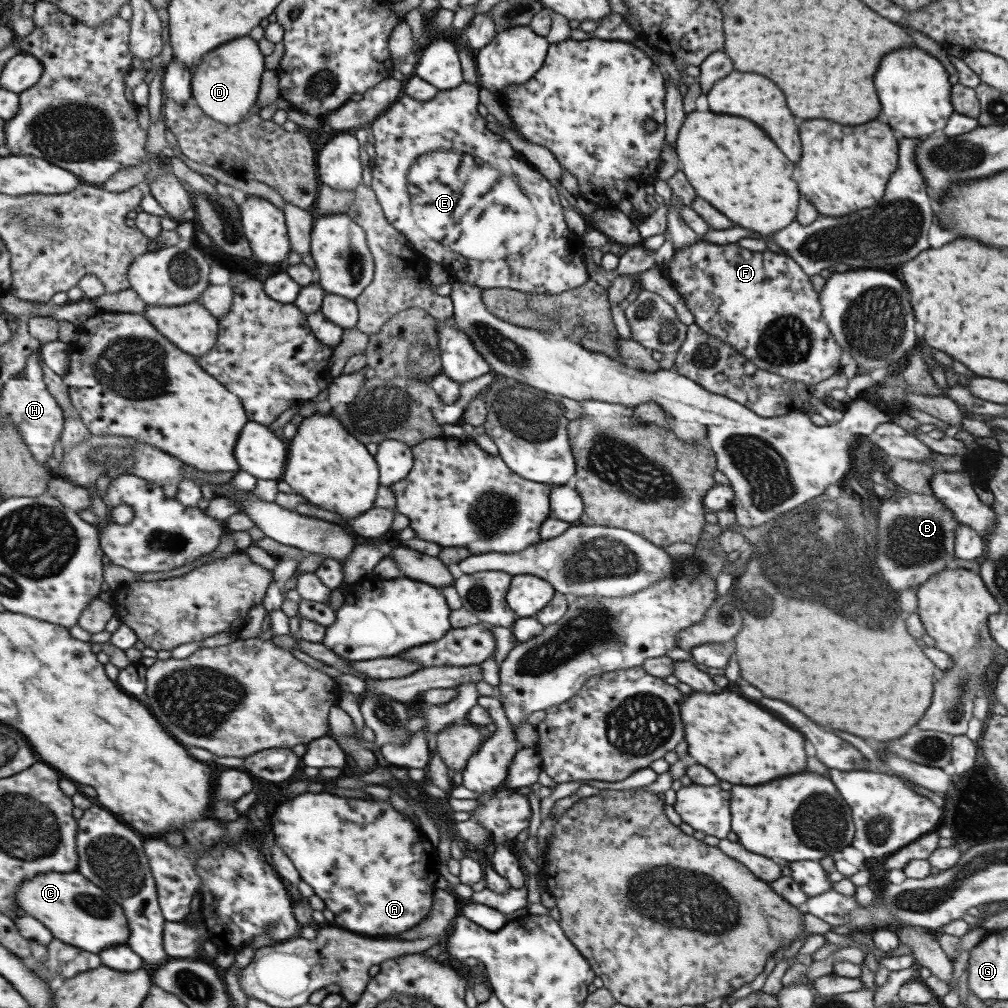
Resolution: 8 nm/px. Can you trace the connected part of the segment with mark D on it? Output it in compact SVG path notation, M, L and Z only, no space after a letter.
M249 36L235 38L210 53L203 54L190 74L190 93L195 105L215 122L234 125L243 121L249 116L249 109L257 100L261 76L266 70L263 61L258 44Z

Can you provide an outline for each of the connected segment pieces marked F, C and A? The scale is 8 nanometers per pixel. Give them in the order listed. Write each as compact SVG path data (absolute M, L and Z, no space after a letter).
M697 238L693 244L675 249L670 260L665 264L660 263L660 266L672 289L685 300L686 307L694 317L694 324L753 361L759 370L810 387L839 372L838 360L842 348L837 346L823 321L818 294L813 291L809 277L801 267L785 253L779 254L769 249L751 252L737 244L723 246Z
M76 870L68 873L37 873L31 880L18 884L14 901L26 915L41 922L56 938L81 950L98 954L108 946L125 943L129 931L122 908L98 886Z
M299 794L297 798L289 800L289 804L281 804L275 808L275 812L269 816L269 824L267 824L267 834L274 841L292 862L297 870L300 880L306 882L313 890L313 894L318 896L325 905L333 913L332 925L337 924L341 929L357 934L367 934L367 936L377 936L377 934L399 934L405 932L409 928L413 928L415 924L421 922L429 912L432 905L432 894L435 880L438 878L439 862L437 860L437 851L435 841L431 846L432 840L429 835L422 829L417 828L415 824L406 815L391 807L388 801L383 800L347 800L347 798L337 798L331 794Z

